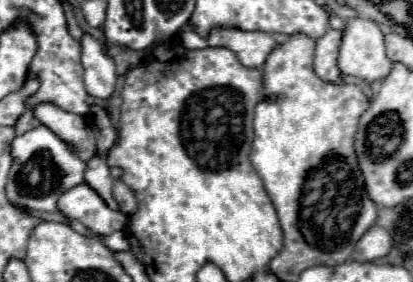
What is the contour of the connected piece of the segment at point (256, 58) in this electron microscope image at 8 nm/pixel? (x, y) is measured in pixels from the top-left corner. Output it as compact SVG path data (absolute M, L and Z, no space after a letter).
M233 28L213 30L207 38L211 48L229 48L247 68L263 68L273 50L273 36L267 32L243 32Z

